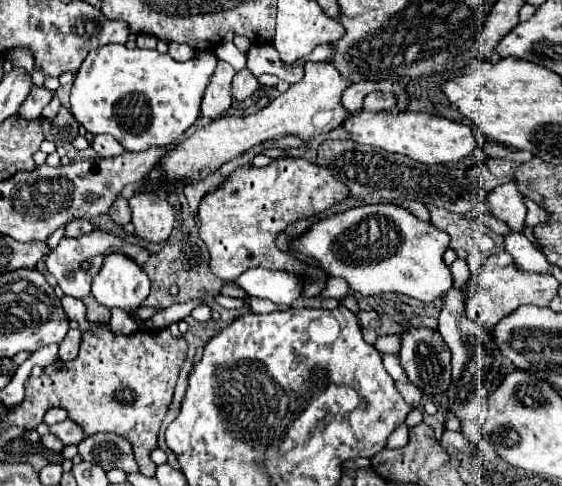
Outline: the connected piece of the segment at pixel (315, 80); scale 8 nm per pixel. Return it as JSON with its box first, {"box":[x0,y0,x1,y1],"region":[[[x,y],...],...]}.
{"box":[161,62,351,180],"region":[[[305,62],[303,70],[305,74],[301,82],[291,84],[285,94],[275,98],[269,106],[265,106],[257,114],[241,116],[241,118],[223,116],[219,120],[211,120],[199,126],[191,136],[181,140],[173,150],[169,150],[167,156],[163,156],[161,168],[167,172],[165,178],[199,180],[265,140],[285,134],[295,134],[307,142],[313,134],[327,134],[329,130],[337,128],[347,116],[341,96],[343,90],[351,84],[347,82],[347,78],[343,78],[343,74],[339,74],[339,70],[331,62]]]}

